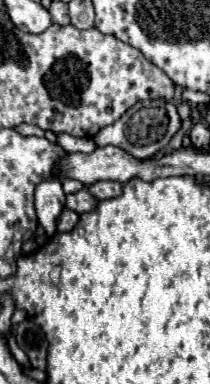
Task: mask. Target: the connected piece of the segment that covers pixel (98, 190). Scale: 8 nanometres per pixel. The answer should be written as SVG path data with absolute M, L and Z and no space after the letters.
M96 181L96 183L88 185L88 189L90 189L90 193L92 193L96 199L100 199L100 201L118 197L118 195L122 193L122 185L116 183L116 181Z

